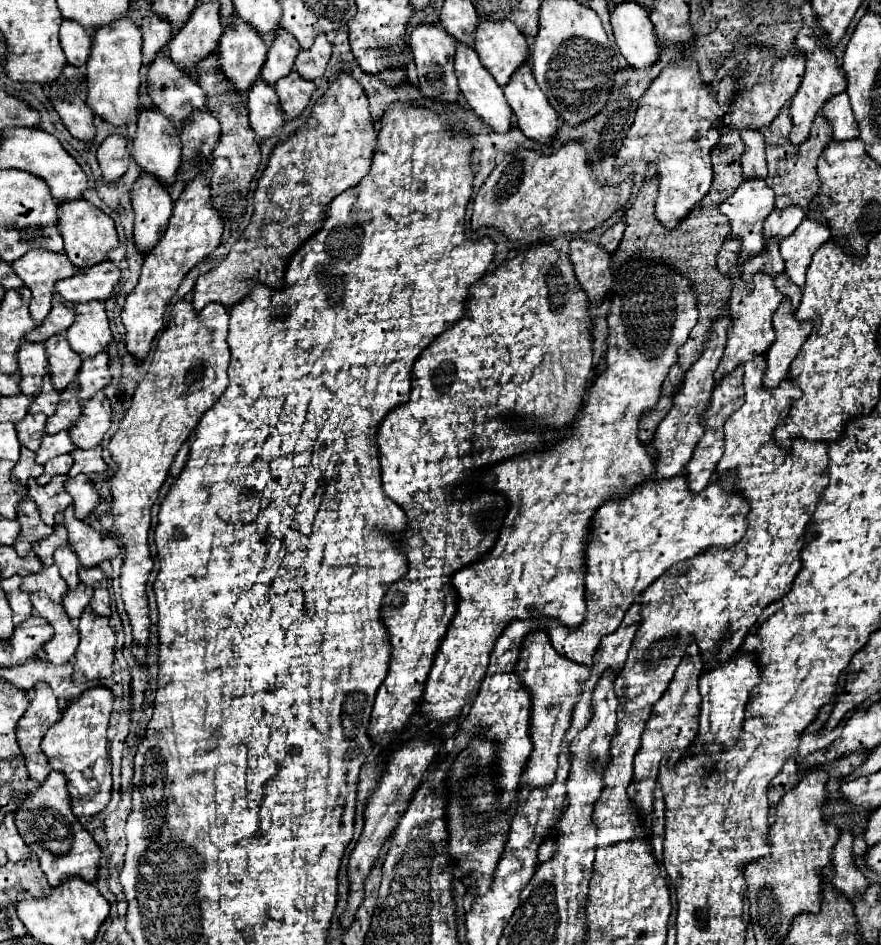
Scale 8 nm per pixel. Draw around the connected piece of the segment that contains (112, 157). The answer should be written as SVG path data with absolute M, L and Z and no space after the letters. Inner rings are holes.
M109 135L99 147L97 147L97 161L103 171L105 181L119 179L131 161L131 155L127 151L127 139L121 135Z

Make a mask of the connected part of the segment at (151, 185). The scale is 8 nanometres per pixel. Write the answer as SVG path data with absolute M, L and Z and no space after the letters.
M141 173L141 177L133 183L131 189L131 205L135 213L135 243L143 253L149 253L153 249L153 243L157 243L157 239L161 239L161 235L165 233L165 227L173 211L173 199L169 195L169 189L155 175Z

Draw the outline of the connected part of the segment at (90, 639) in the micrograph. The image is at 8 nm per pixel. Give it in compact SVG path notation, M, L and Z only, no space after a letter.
M85 611L79 619L79 647L75 655L75 677L79 681L97 681L113 675L115 633L109 627L107 617Z

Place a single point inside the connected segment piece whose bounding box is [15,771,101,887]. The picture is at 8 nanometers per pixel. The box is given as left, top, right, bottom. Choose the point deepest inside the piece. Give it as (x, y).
(64, 849)

